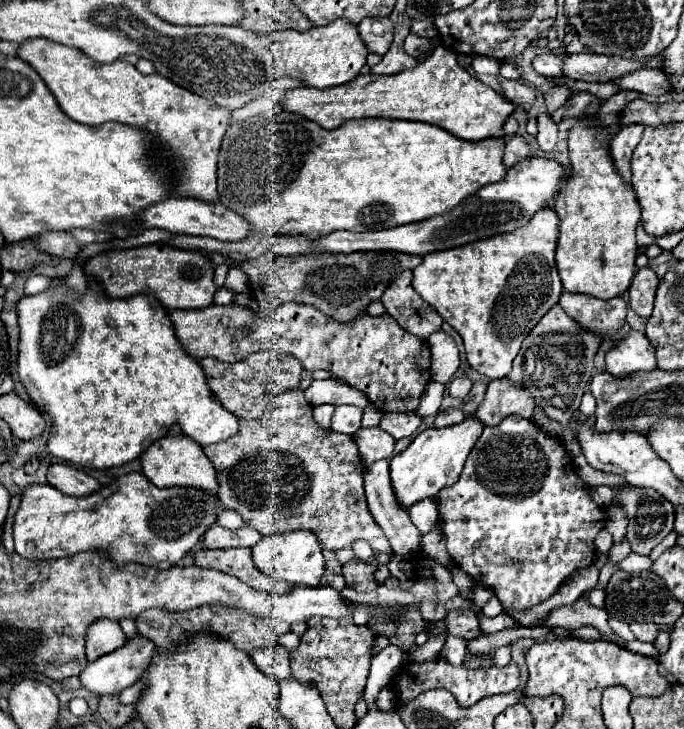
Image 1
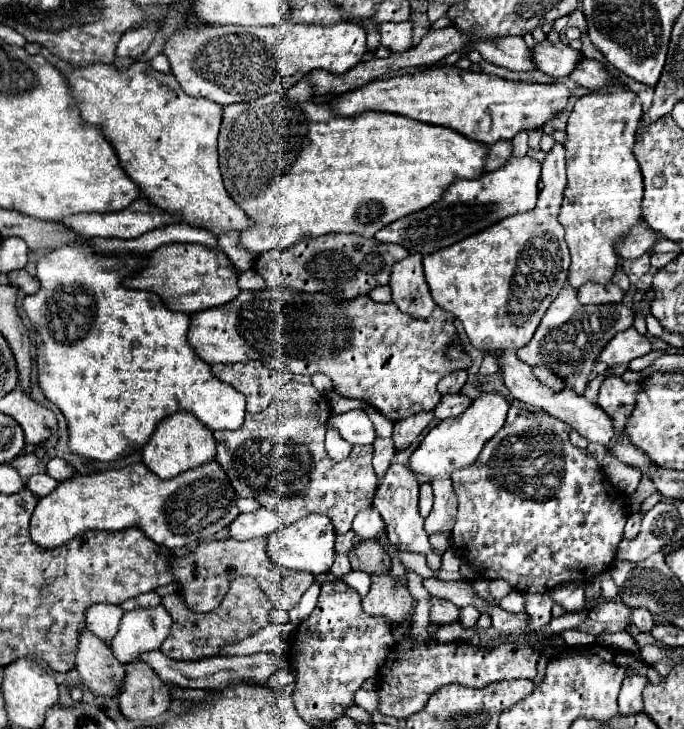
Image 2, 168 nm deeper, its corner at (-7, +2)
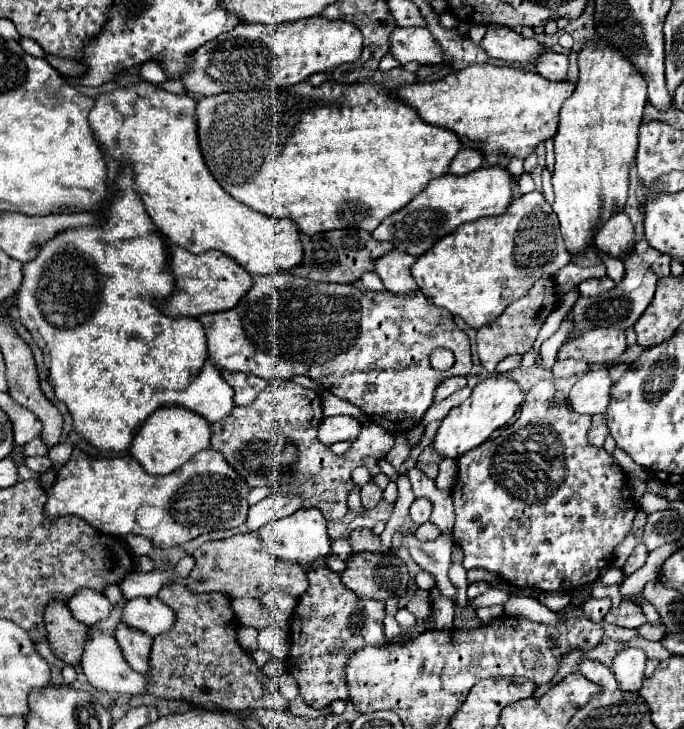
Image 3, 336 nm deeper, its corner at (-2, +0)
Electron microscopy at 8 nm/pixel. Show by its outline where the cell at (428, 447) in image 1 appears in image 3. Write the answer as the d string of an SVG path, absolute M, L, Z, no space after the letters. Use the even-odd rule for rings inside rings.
M491 376L483 382L479 382L473 388L473 394L463 404L453 408L441 422L441 428L439 428L439 432L435 436L435 444L433 444L435 452L443 454L445 458L457 460L465 452L483 444L491 436L493 430L505 426L507 420L517 412L517 408L521 406L523 400L525 400L525 392L509 376Z

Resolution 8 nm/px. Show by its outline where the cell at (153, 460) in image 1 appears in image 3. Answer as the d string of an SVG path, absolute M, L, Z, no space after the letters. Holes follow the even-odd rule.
M165 406L157 408L157 412L153 412L149 420L145 420L145 424L135 434L129 452L149 474L153 476L171 474L173 470L183 466L191 456L209 448L211 446L209 438L211 438L211 426L205 418L181 406Z

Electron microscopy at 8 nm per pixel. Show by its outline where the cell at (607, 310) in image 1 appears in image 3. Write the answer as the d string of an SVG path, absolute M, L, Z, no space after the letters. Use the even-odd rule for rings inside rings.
M603 276L603 278L591 278L591 280L583 280L579 284L579 294L581 296L597 296L601 292L607 292L615 286L615 282L609 278L609 276Z

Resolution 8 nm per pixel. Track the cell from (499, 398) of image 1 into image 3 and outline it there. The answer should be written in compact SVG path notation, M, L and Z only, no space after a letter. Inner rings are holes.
M565 360L565 362L555 362L553 366L553 378L569 378L569 376L581 376L591 368L591 364L587 362L579 362L579 360Z

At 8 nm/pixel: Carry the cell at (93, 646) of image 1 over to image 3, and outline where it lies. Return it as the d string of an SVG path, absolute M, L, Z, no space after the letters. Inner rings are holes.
M83 588L83 592L71 596L67 600L67 606L79 622L89 624L89 626L99 624L111 612L111 602L107 600L107 596L91 588Z

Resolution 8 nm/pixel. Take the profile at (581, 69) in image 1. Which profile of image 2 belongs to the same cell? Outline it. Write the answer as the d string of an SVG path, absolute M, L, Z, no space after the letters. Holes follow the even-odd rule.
M548 40L540 42L532 50L532 54L534 54L536 66L554 78L570 76L574 66L578 66L578 62L582 62L582 56L584 56L582 50L574 50L562 42L550 44Z

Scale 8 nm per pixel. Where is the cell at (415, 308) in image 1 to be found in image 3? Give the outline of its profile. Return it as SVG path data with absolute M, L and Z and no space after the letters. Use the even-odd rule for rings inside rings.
M397 248L389 250L385 256L381 256L375 264L375 272L383 280L385 288L393 294L409 294L417 290L415 278L411 276L411 264L415 262L415 256L409 256L407 252L401 252Z

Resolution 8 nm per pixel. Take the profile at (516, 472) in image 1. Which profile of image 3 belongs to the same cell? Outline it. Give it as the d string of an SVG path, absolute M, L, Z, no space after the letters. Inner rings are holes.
M553 380L537 382L527 392L525 406L513 424L499 428L489 440L459 458L457 482L451 492L457 514L453 540L465 552L465 570L483 568L501 574L517 588L575 592L597 582L601 570L613 562L615 546L631 530L637 500L629 490L625 472L613 458L587 442L591 416L549 404L553 392L557 392Z

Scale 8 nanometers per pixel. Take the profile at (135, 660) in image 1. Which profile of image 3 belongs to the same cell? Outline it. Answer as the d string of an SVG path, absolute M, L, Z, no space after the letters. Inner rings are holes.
M139 596L125 604L121 620L149 636L159 636L173 626L175 616L167 604L157 600L157 596L153 598Z

